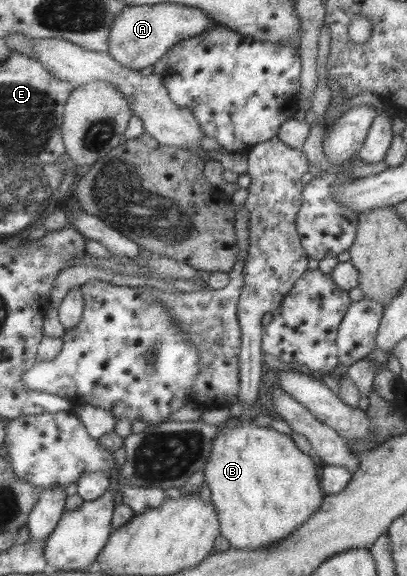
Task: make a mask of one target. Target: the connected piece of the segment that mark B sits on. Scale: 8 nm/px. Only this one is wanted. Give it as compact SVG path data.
M234 417L228 418L228 423L221 425L217 432L214 432L213 438L210 442L210 451L207 457L207 462L203 466L204 482L207 484L210 492L210 503L213 505L215 512L217 513L217 522L219 523L220 534L227 539L227 542L231 547L236 549L260 549L272 545L278 540L284 539L292 530L300 527L307 517L310 517L313 512L320 507L324 494L320 489L320 483L317 482L317 474L315 474L315 462L311 457L303 452L299 451L293 440L289 435L279 433L272 427L259 427L256 426L250 419L234 419Z

